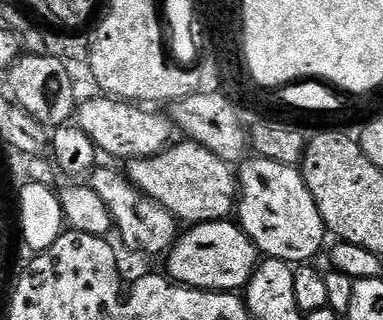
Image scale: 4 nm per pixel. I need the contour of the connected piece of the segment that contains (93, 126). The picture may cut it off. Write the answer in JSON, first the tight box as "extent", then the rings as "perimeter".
{"extent":[73,94,177,162],"perimeter":[[[102,94],[92,101],[80,103],[73,120],[78,128],[85,130],[85,134],[89,134],[89,138],[102,155],[104,152],[115,160],[130,162],[157,156],[170,148],[176,139],[177,129],[172,124],[170,115],[163,113],[162,116],[159,112],[162,111]]]}

